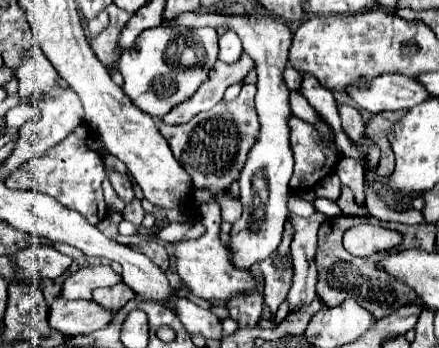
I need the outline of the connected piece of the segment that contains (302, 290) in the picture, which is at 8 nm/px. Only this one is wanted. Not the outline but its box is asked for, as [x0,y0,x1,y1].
[288,211,326,309]

